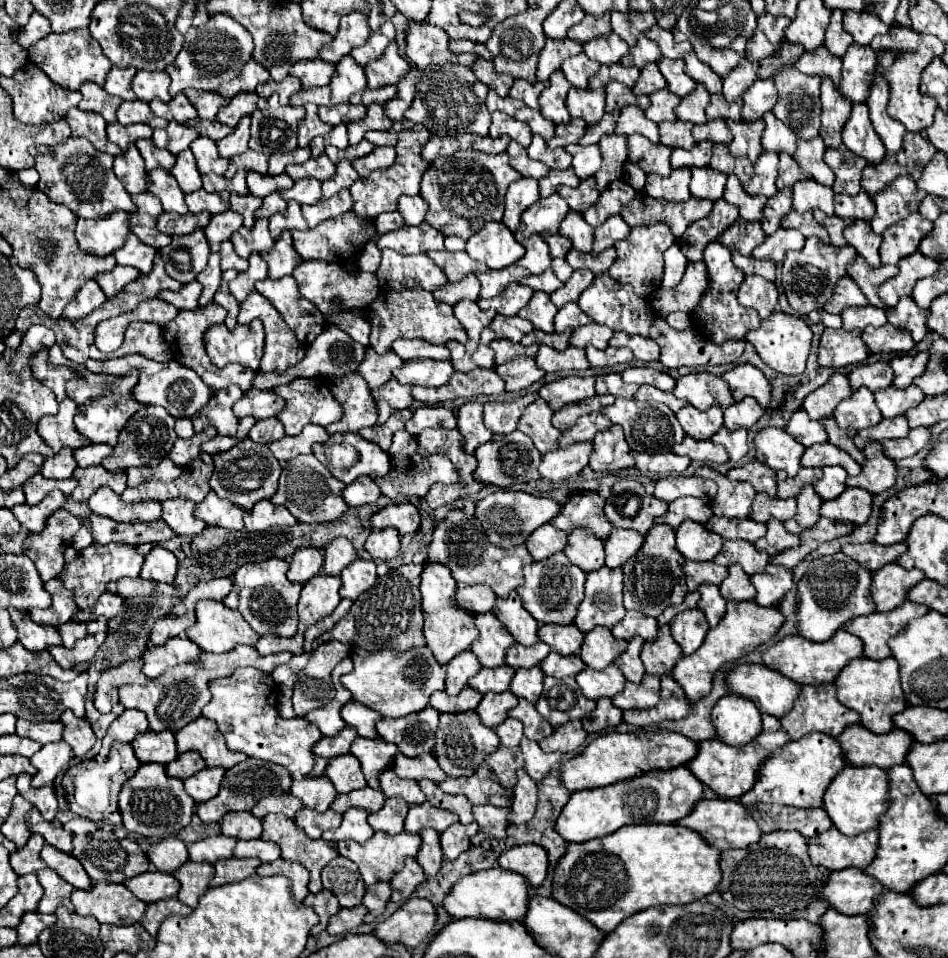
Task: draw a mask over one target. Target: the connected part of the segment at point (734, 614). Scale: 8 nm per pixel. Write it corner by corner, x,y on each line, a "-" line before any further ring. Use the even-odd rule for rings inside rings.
727,602
725,618
715,628
709,628
705,642
689,656
681,656
677,660
677,666
671,670
671,678
679,682
689,702
697,702
697,698
703,698
711,690
711,682
715,676
715,670
719,670
723,664
733,662
749,652
753,652
759,644
773,638
773,634
781,628
783,616
775,606
763,608
753,602

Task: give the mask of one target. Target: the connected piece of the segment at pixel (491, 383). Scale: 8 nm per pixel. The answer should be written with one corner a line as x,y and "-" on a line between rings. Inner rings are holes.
489,368
489,370
471,370
469,374
465,372
455,372
453,378
449,378
449,382
437,390
433,388
423,388
423,386
411,386
411,394
413,394
413,400
417,402
423,402
423,404
437,404
437,402
445,402
445,400
451,400
451,398
475,398
475,396
497,396
497,394
503,394
505,392
505,382
501,382
501,376

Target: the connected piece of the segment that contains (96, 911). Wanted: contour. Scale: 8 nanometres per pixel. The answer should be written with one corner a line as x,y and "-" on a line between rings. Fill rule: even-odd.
93,882
89,890
73,890
71,902
79,916
95,916
101,924
129,926
141,920
147,904
125,886
113,882

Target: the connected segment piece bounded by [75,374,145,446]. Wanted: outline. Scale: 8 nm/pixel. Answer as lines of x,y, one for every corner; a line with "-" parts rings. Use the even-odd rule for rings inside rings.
123,374
117,376
117,382
113,382
113,386
109,388
107,394
103,394
103,398
93,398
91,402
79,406
77,414
75,414
75,426
77,430
87,436
93,444
117,444
117,436
123,430
125,422
141,408
145,408
145,404
137,402
133,398
133,386
137,384
137,374

